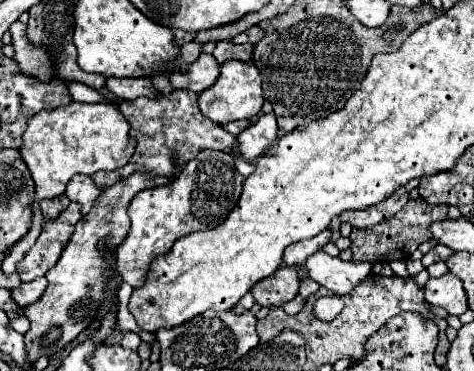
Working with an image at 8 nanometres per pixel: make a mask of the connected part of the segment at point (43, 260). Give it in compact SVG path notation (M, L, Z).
M71 203L71 205L59 215L59 219L45 223L45 227L43 227L41 235L37 237L35 245L33 245L33 247L25 253L25 257L17 263L17 275L19 275L21 281L33 281L35 277L43 277L43 275L59 261L61 251L63 251L65 245L69 243L69 239L71 239L71 235L73 235L73 231L75 231L75 225L77 225L77 221L79 221L81 217L83 217L83 215L81 215L81 205Z

